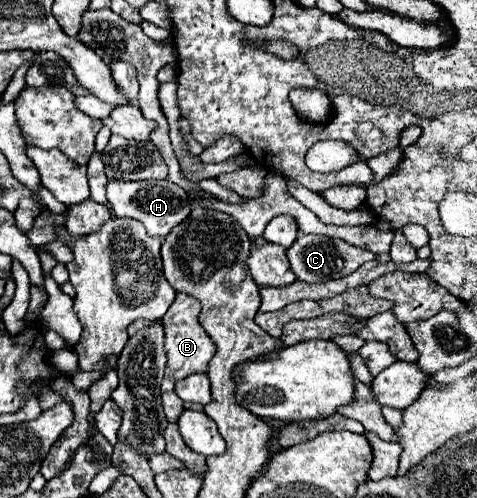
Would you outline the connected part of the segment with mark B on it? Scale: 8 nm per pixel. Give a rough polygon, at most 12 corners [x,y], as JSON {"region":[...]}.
{"region":[[176,294],[162,318],[168,358],[162,392],[206,372],[214,342],[200,302]]}

